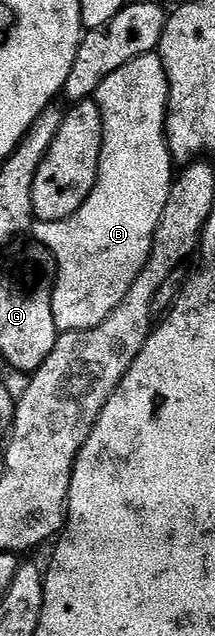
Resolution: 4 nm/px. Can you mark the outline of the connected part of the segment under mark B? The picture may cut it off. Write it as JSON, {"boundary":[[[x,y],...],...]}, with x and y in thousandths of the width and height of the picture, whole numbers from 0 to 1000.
{"boundary":[[[730,83],[633,90],[633,96],[595,96],[595,102],[540,108],[540,115],[502,115],[447,151],[484,197],[447,291],[428,303],[409,303],[391,322],[372,322],[335,341],[237,351],[177,347],[149,358],[153,381],[200,382],[251,406],[260,431],[242,498],[260,498],[274,522],[386,520],[470,511],[502,492],[577,475],[577,461],[614,454],[614,442],[651,436],[688,410],[716,368],[744,354],[763,322],[781,322],[781,303],[819,280],[819,258],[791,248],[772,226],[786,151],[781,121],[763,115],[753,91]]]}

